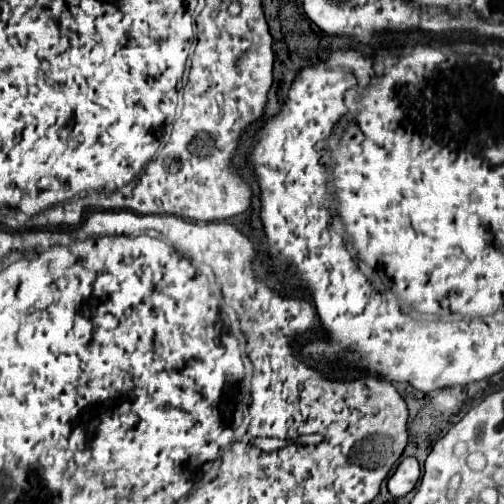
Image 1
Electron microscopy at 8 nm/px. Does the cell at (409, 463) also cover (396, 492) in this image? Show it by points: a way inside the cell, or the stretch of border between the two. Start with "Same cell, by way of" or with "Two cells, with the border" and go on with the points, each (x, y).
Same cell, by way of (403, 478)

